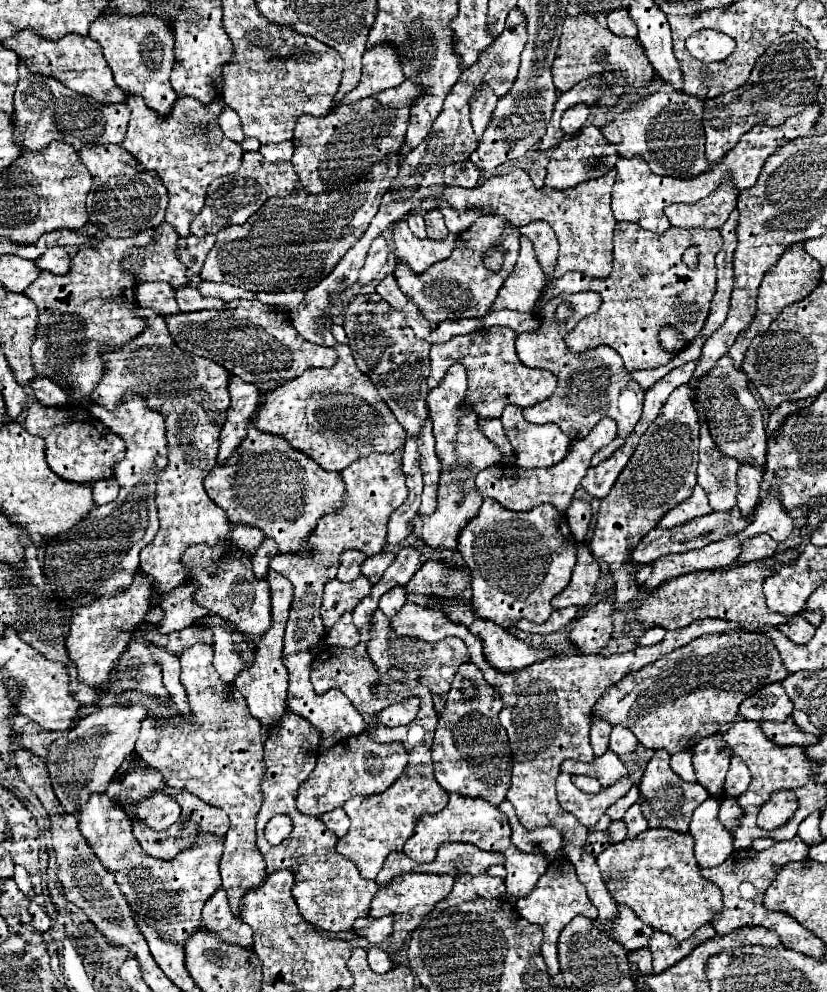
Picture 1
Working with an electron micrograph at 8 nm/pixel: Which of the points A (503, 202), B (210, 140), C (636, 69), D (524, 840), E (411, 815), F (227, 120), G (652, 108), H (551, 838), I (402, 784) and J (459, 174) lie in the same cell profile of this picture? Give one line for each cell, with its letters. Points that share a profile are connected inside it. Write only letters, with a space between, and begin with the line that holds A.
A
B
C
D H
E I
F
G
J

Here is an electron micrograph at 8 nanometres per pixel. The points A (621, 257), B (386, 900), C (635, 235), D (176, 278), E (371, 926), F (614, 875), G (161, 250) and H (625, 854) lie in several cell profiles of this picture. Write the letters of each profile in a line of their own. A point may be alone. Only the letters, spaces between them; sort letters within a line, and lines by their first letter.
A C
B
D G
E
F H

